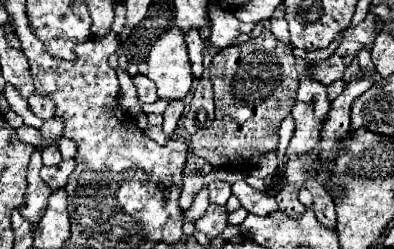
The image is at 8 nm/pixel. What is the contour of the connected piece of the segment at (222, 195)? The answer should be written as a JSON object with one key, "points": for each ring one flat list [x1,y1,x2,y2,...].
{"points":[[214,182,216,188,210,188,210,202,216,202,216,204,226,204,228,198,232,196,232,190,230,190,230,184,222,184,222,182]]}

